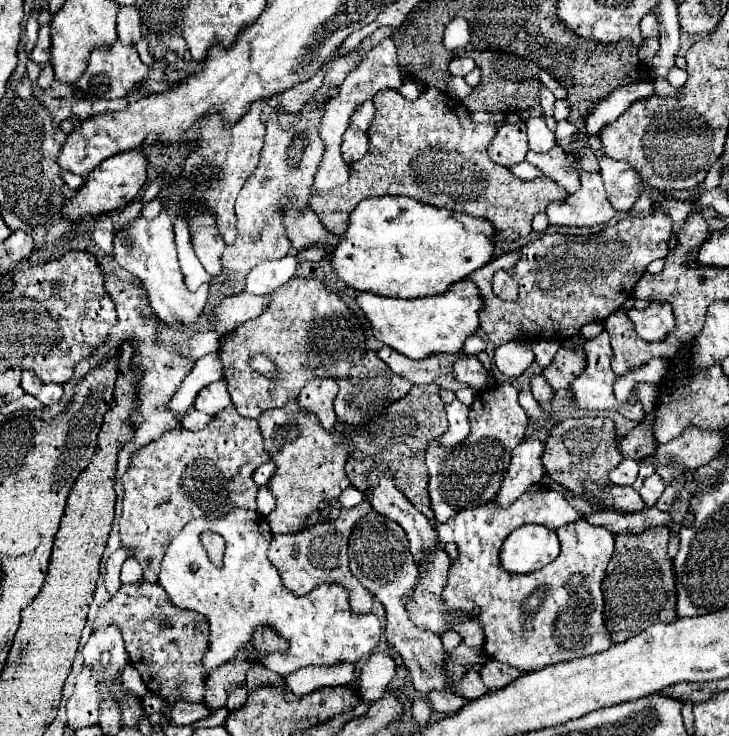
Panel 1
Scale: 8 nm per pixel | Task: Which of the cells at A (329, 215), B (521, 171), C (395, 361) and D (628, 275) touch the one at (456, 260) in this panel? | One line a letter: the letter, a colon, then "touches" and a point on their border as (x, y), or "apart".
A: touches (424, 203)
B: apart
C: apart
D: touches (478, 268)

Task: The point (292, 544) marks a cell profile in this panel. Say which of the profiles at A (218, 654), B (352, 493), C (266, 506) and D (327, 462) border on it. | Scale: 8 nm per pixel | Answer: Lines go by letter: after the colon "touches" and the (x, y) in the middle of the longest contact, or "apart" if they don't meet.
A: touches (314, 588)
B: touches (354, 506)
C: apart
D: touches (290, 533)

